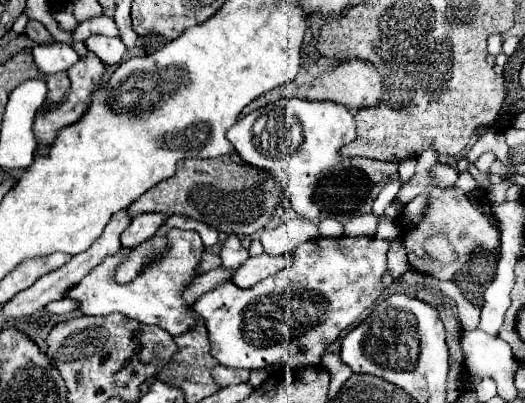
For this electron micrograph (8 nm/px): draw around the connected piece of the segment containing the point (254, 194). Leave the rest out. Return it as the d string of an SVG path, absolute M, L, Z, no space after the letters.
M230 157L218 159L184 159L180 161L174 177L160 181L148 193L128 205L128 215L140 215L158 211L164 215L180 213L196 221L204 221L224 233L252 235L266 227L280 203L282 187L262 171L230 161Z

